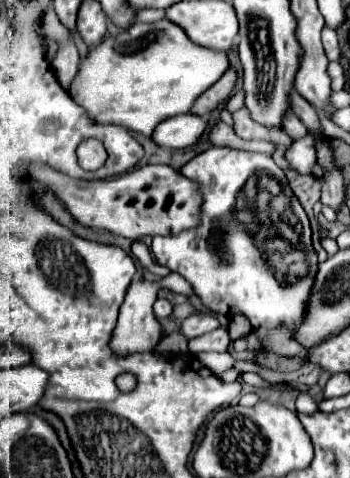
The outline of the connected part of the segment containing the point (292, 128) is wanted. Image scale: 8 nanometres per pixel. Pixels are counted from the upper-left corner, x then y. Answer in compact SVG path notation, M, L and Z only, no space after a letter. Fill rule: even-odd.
M291 111L283 115L283 129L293 137L293 139L301 139L307 135L307 127L301 123L301 119L297 119Z

